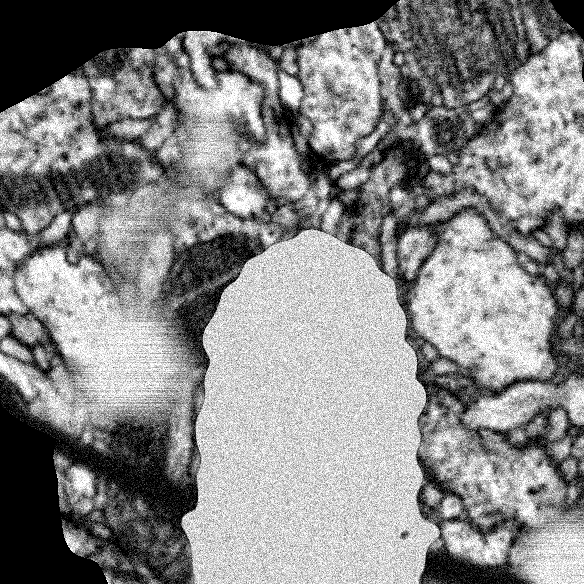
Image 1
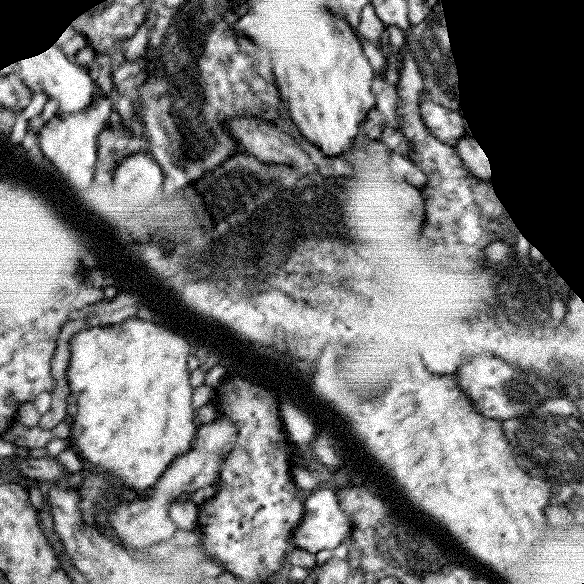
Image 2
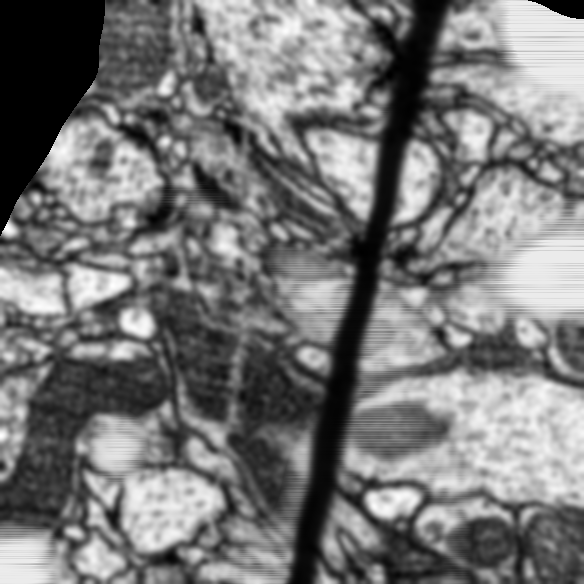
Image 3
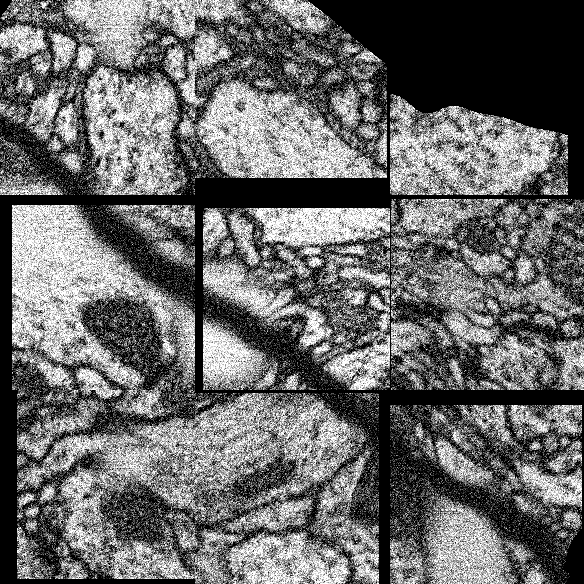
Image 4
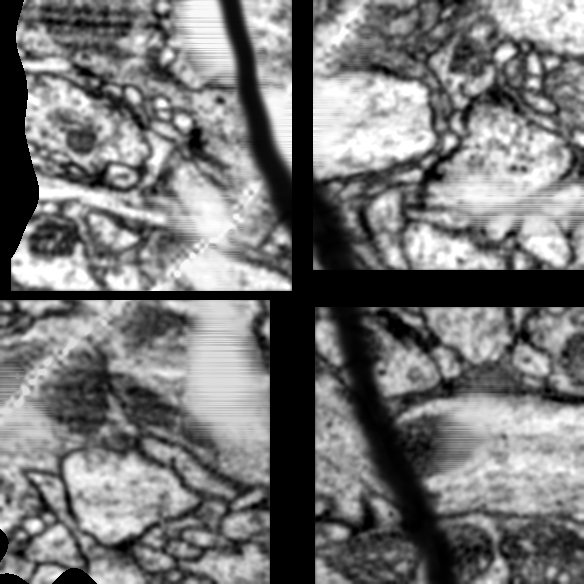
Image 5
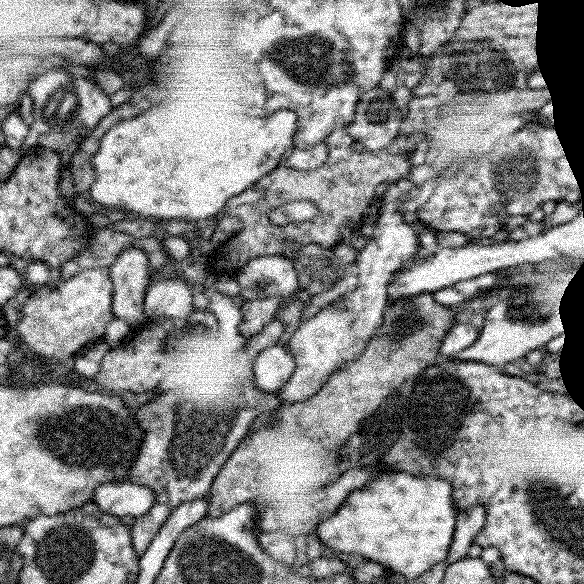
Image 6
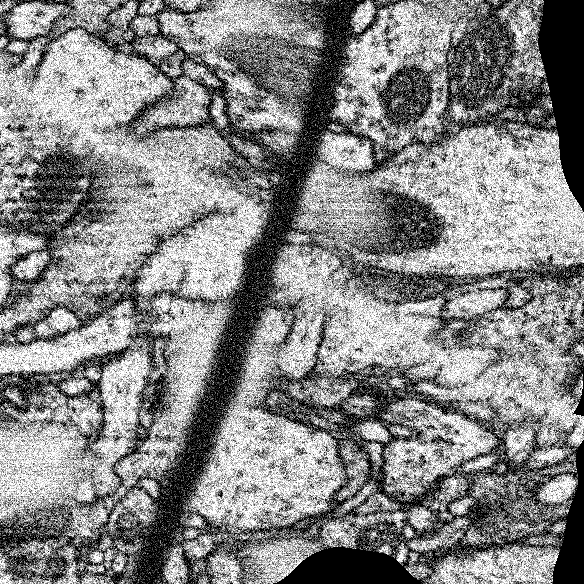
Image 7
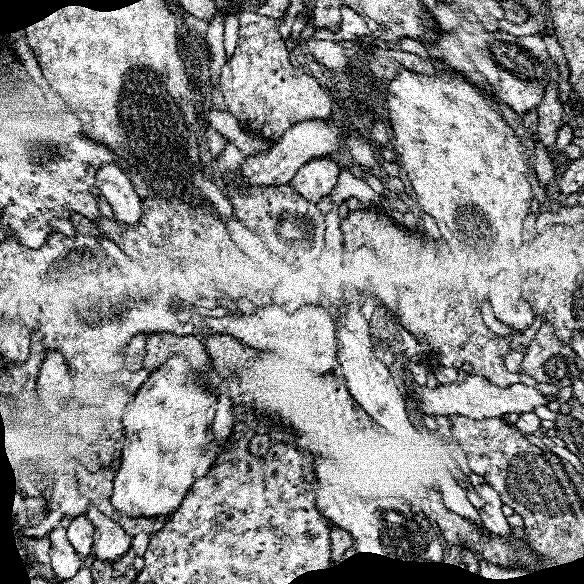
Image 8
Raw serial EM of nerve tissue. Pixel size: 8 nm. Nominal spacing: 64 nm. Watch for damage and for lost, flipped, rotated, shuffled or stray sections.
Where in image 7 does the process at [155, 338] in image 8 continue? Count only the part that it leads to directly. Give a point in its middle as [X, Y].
[183, 109]

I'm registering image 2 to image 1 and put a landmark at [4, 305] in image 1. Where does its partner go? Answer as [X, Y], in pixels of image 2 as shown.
[362, 5]

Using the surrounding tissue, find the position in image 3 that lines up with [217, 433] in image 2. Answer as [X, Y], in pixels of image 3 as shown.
[427, 233]

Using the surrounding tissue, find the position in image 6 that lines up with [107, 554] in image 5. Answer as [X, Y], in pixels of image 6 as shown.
[417, 583]

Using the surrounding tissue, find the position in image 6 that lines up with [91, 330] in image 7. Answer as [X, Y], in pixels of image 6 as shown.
[420, 289]

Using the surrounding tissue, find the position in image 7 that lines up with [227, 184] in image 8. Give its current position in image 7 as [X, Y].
[318, 255]

